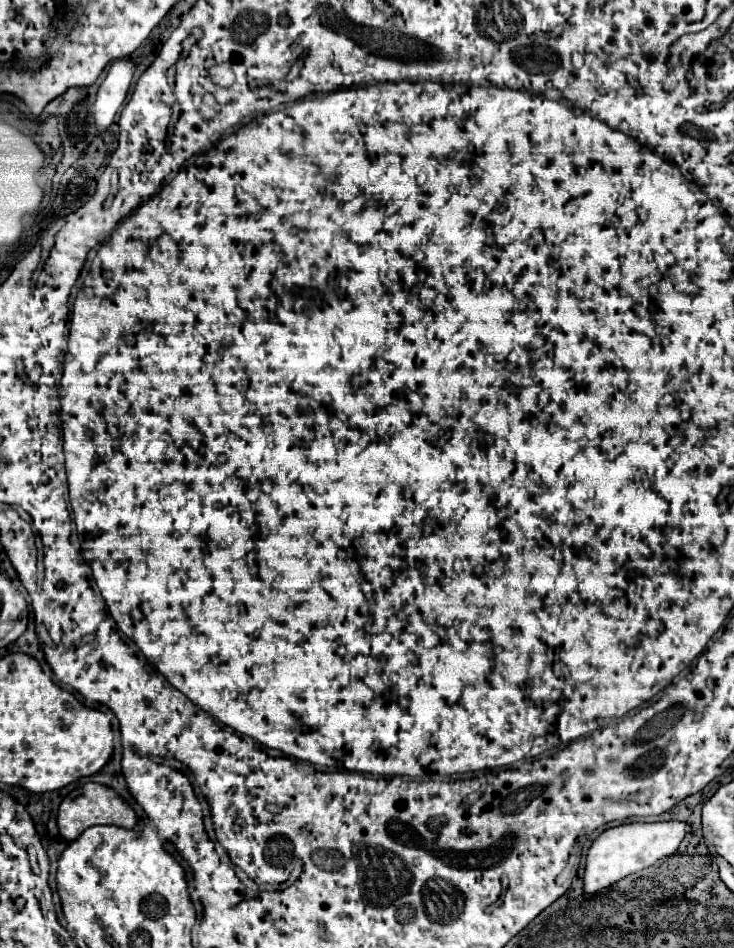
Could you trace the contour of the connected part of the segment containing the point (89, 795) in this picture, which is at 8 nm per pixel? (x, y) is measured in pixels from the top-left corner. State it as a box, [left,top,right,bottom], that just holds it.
[58,783,136,841]

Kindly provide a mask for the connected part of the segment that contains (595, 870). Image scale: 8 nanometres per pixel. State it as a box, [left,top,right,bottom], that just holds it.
[584,821,686,895]

